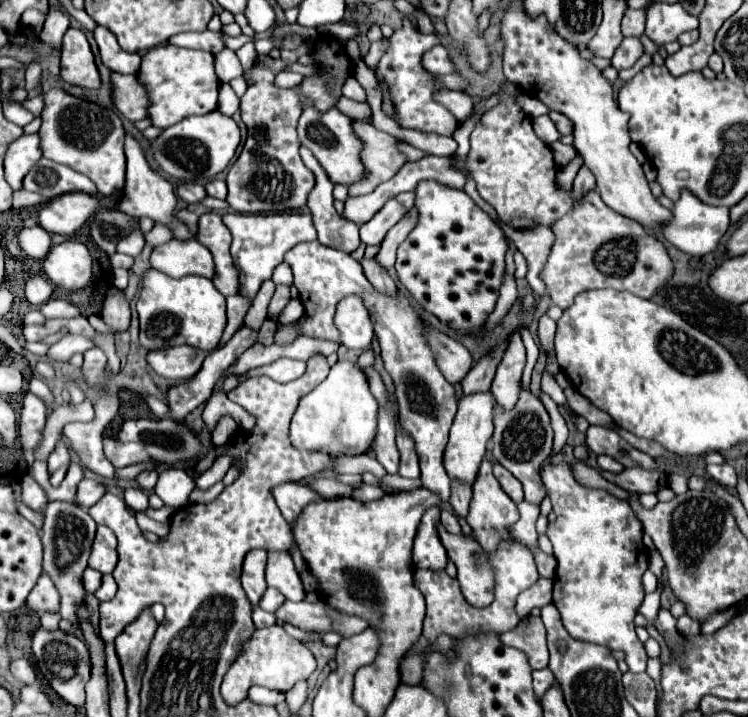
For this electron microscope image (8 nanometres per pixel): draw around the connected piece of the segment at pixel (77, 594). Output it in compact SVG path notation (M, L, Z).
M48 502L44 510L42 526L42 544L44 544L44 572L52 578L56 590L60 592L60 616L70 620L74 628L80 628L78 610L86 608L88 592L82 584L82 572L88 566L92 542L96 534L96 522L84 508L78 508L70 502Z

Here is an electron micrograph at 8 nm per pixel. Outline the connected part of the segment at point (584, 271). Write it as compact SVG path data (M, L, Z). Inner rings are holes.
M598 192L584 196L580 204L574 202L574 208L554 226L554 234L556 242L550 250L542 280L550 288L552 302L562 310L572 306L580 292L592 288L628 290L640 298L650 298L672 276L672 262L662 240L652 236L636 220L614 212Z

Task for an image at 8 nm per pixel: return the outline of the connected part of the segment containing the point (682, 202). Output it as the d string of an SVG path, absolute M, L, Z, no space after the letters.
M690 190L680 192L680 198L674 202L670 212L672 212L672 216L670 216L670 220L666 220L660 226L662 228L660 232L670 244L674 244L678 250L682 250L690 256L704 256L704 254L712 252L730 226L730 210L728 208L704 204Z

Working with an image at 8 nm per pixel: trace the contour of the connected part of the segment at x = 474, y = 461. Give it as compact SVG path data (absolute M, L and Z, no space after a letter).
M474 392L474 394L466 394L458 400L458 412L454 416L454 422L450 428L450 440L448 440L448 446L444 452L444 466L446 466L446 472L450 478L464 480L466 484L474 482L478 464L482 462L482 458L486 454L486 444L494 430L492 418L494 418L492 392Z

